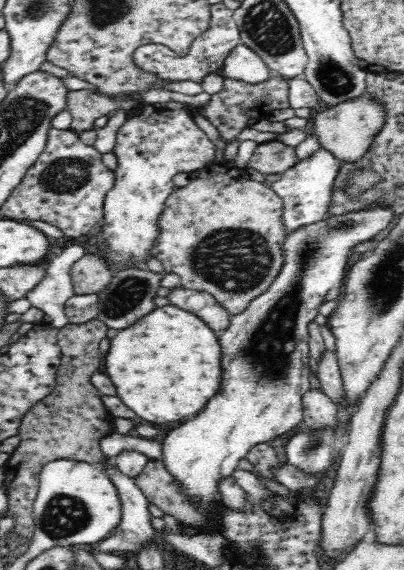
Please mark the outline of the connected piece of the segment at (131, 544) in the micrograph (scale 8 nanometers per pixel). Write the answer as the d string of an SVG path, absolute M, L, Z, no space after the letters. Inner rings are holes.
M105 462L103 470L115 484L122 505L122 517L121 523L114 529L113 534L101 540L98 550L103 553L111 553L111 551L139 551L147 544L155 541L156 533L152 527L152 514L149 511L148 499L136 484L136 479L121 473L115 464Z

